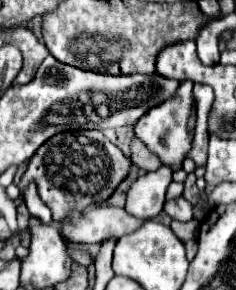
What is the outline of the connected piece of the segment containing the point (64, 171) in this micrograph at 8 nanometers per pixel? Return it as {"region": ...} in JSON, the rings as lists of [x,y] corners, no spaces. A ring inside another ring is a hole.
{"region":[[[76,131],[76,133],[60,133],[50,137],[28,161],[28,169],[20,181],[20,189],[30,181],[36,181],[40,199],[52,209],[56,221],[64,219],[68,211],[80,209],[84,211],[90,205],[104,203],[118,183],[128,175],[130,159],[110,143],[102,131]]]}

